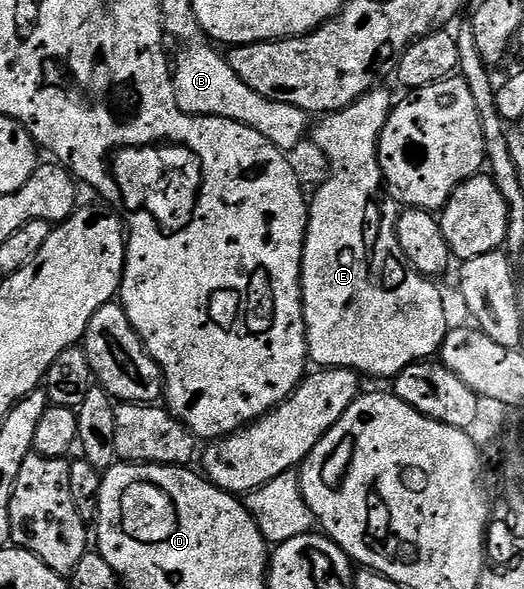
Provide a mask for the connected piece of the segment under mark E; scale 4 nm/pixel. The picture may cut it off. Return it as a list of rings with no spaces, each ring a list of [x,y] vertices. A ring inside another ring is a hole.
[[[379,87],[366,96],[361,97],[356,103],[352,103],[346,109],[338,113],[323,116],[322,121],[313,126],[312,140],[324,153],[329,165],[329,177],[322,185],[317,186],[318,193],[308,205],[308,220],[306,222],[306,246],[302,252],[302,310],[306,320],[306,348],[308,357],[315,366],[329,367],[331,369],[352,369],[359,375],[367,373],[370,377],[387,377],[393,379],[398,376],[404,367],[415,365],[418,361],[433,358],[439,352],[448,332],[446,325],[446,305],[442,302],[442,293],[433,285],[435,283],[429,276],[422,276],[410,264],[401,249],[400,240],[397,239],[397,223],[400,209],[393,200],[385,196],[378,197],[378,188],[383,188],[382,172],[378,166],[378,136],[384,131],[384,123],[390,118],[392,100],[385,93],[385,88]]]

